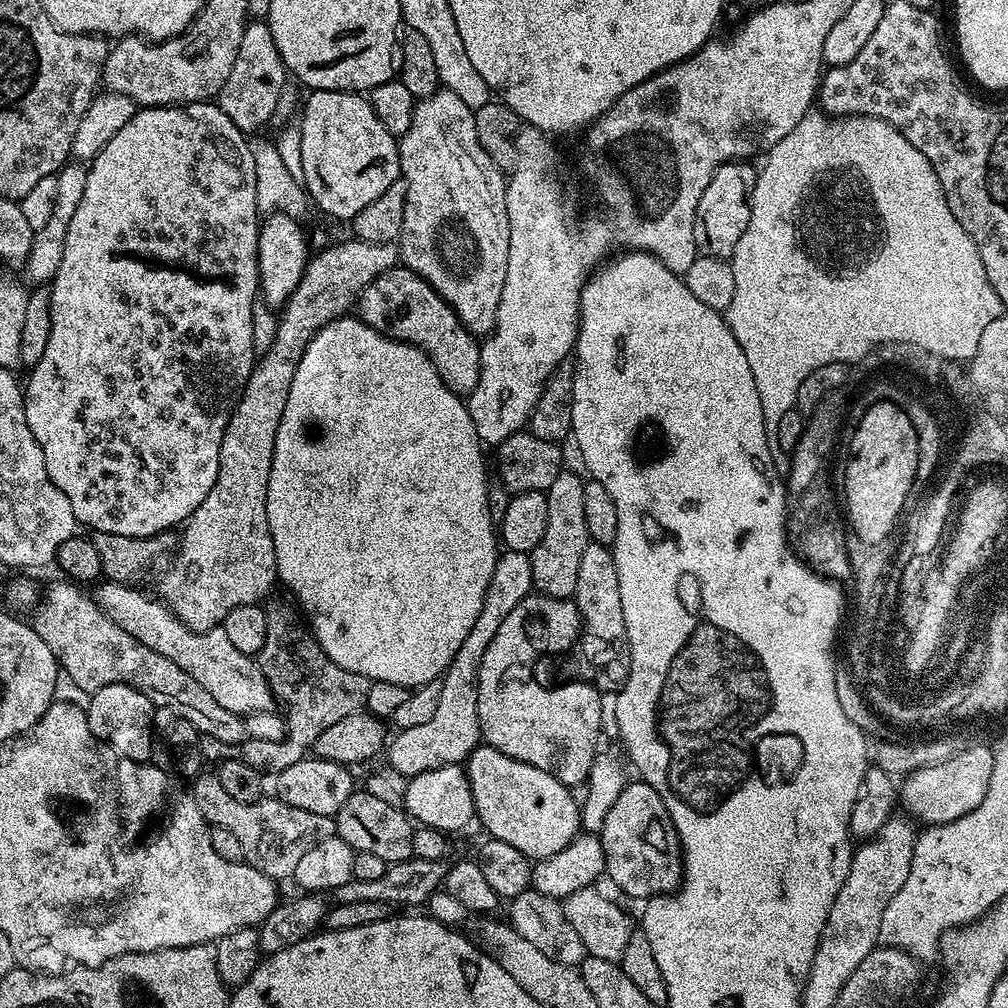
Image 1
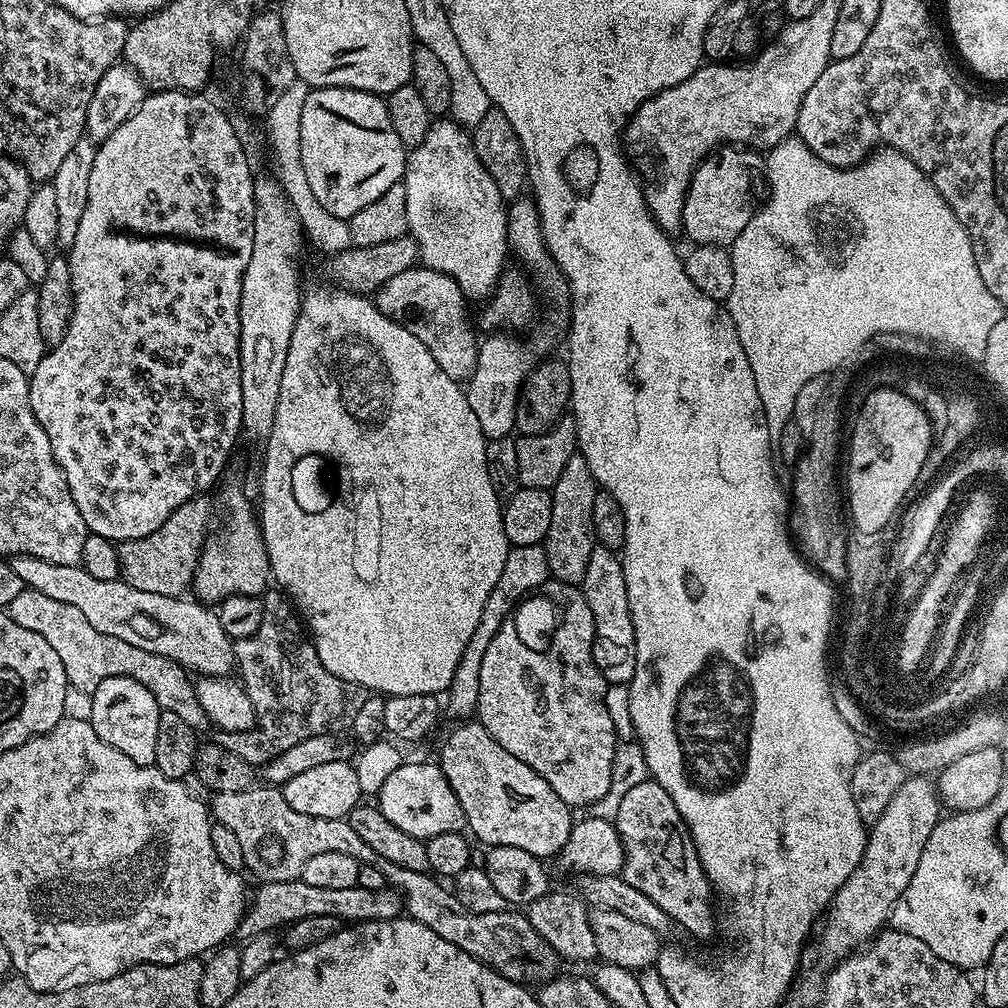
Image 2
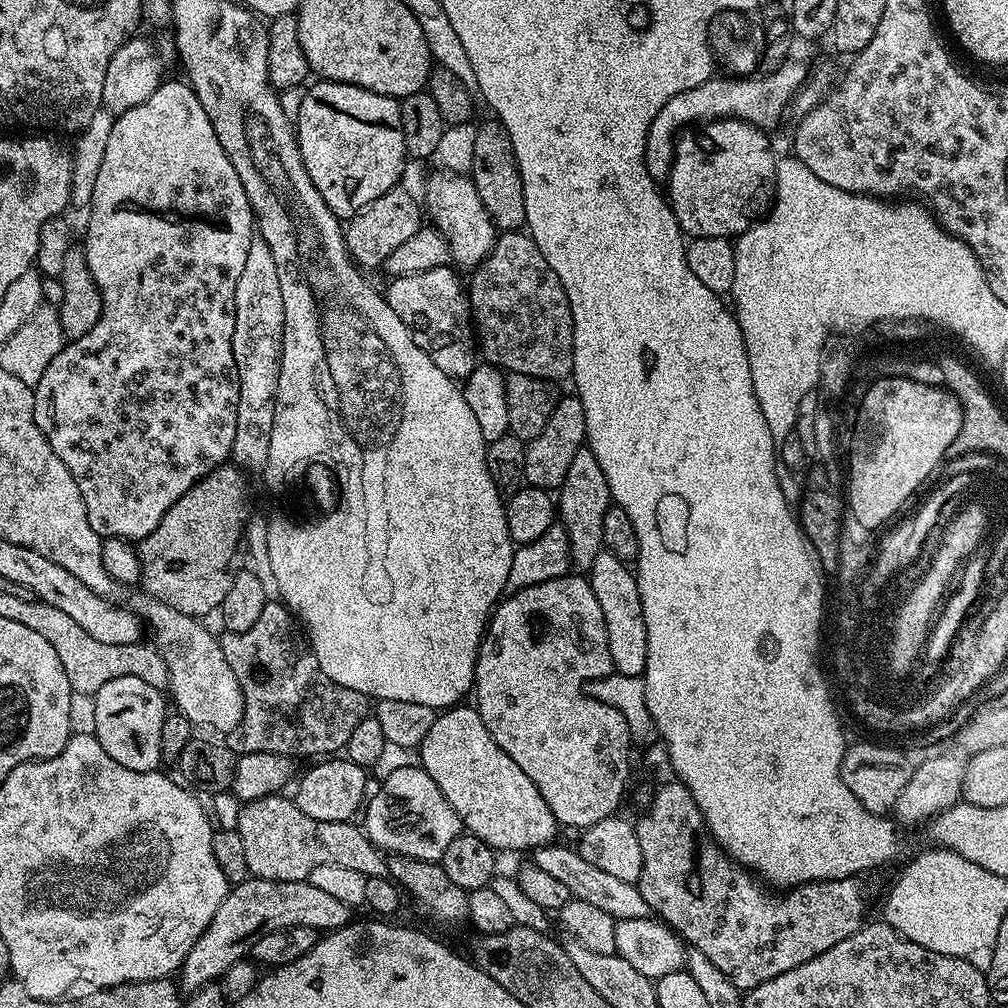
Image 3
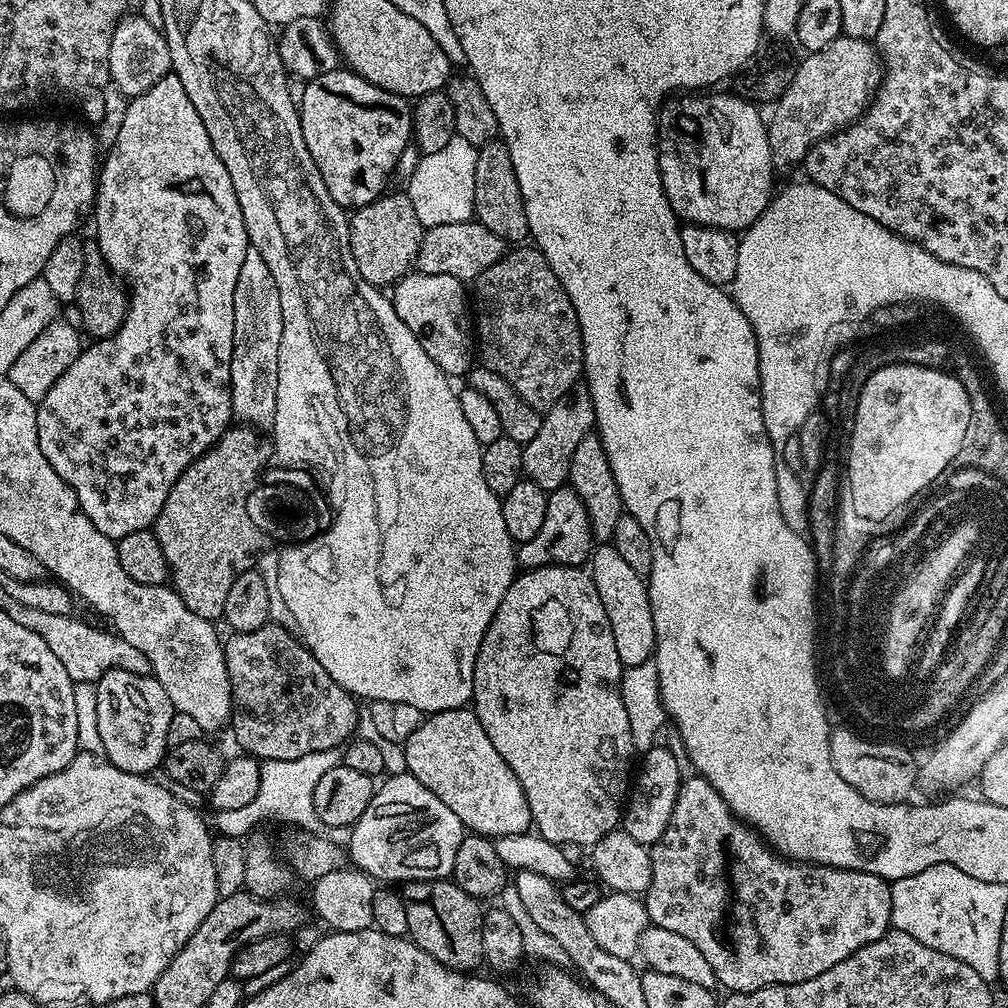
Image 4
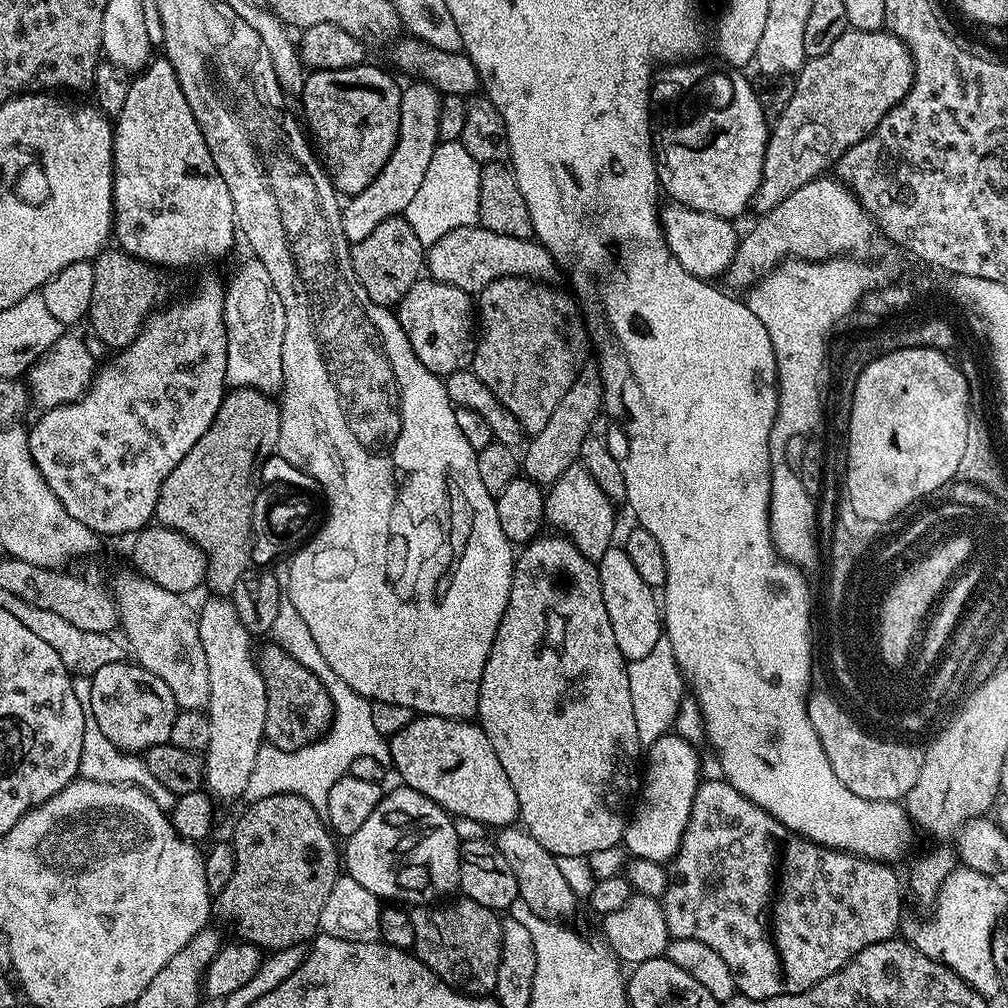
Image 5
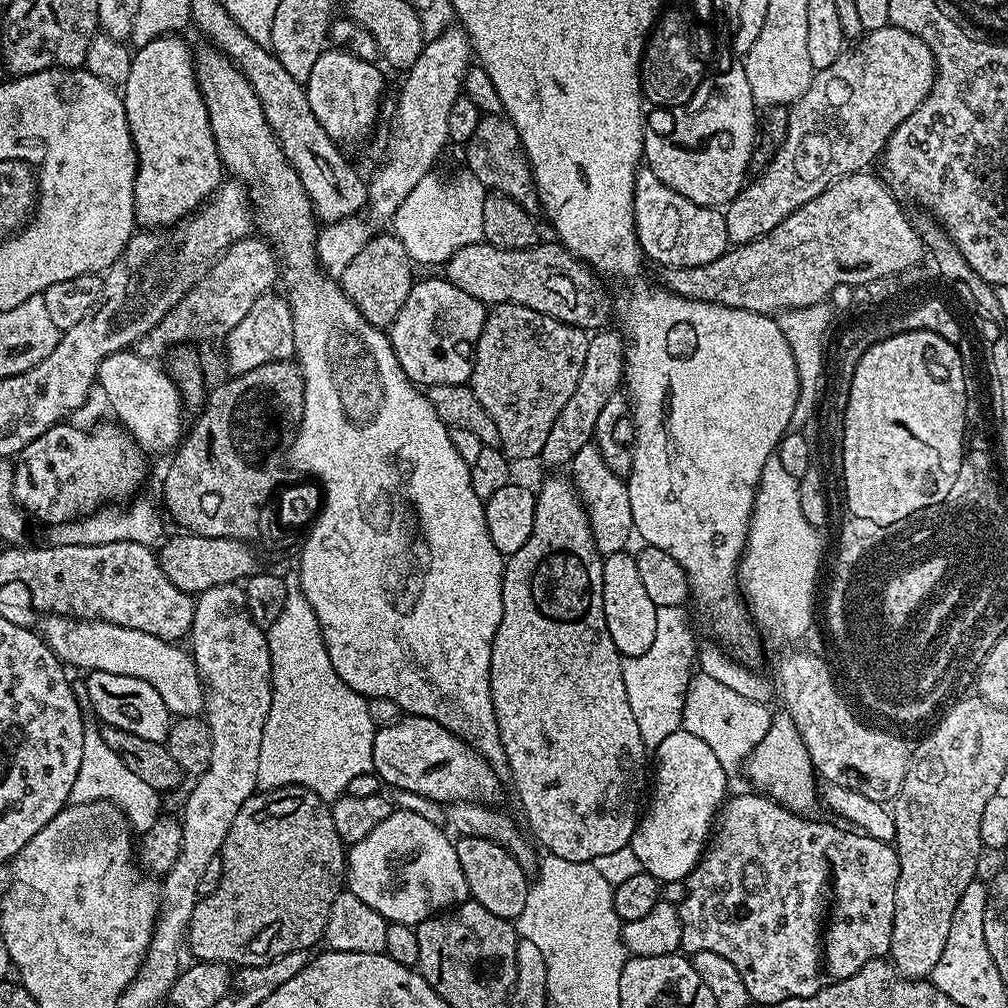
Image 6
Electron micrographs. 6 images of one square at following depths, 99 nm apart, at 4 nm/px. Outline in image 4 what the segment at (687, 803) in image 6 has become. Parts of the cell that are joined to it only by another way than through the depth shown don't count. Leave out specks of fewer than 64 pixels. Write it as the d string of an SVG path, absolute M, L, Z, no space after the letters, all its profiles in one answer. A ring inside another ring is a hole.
M654 746L643 753L638 771L634 776L634 783L630 788L622 813L622 829L635 842L651 846L662 838L666 826L670 822L670 814L674 814L674 802L678 798L678 790L682 779L680 772L681 757L665 746Z

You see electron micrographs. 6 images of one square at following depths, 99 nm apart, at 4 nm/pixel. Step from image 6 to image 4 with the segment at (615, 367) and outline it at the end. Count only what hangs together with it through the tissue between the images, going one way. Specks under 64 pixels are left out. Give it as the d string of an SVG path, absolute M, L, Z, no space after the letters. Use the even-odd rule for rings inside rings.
M577 386L571 388L558 402L543 413L538 434L530 438L530 442L523 445L522 466L524 476L532 480L538 486L542 486L544 492L555 492L556 489L568 484L570 474L570 458L574 458L574 449L578 442L586 438L596 427L596 415L594 414L594 402L587 387Z

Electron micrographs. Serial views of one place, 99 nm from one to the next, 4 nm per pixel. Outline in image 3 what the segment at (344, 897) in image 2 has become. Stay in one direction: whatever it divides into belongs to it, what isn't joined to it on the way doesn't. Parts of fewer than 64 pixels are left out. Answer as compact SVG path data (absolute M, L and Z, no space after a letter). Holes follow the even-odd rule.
M250 876L247 880L233 885L228 896L218 906L218 914L210 918L210 926L190 946L190 954L178 969L178 984L185 993L191 994L202 986L219 981L234 966L234 962L245 959L252 947L266 934L288 927L314 927L320 934L336 931L351 923L351 907L338 898L324 893L318 886L299 880L298 882L278 882L274 879L258 879Z

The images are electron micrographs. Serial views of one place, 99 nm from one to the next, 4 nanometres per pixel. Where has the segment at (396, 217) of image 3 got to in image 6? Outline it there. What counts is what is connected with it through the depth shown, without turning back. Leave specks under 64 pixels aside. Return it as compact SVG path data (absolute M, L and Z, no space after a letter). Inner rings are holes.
M373 234L370 242L358 250L357 256L346 266L344 273L338 277L338 283L352 299L354 306L376 328L387 329L398 318L398 310L402 310L402 302L406 302L406 294L410 294L414 283L414 265L406 254L406 246L394 234L380 236Z

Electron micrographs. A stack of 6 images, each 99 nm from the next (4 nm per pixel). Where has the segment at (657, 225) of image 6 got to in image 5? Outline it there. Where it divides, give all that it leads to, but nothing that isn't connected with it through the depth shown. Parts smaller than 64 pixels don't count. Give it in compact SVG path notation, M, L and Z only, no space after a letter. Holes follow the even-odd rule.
M668 202L660 210L660 228L668 249L682 262L682 267L698 278L709 282L723 277L736 253L738 231L731 219L718 214L706 214L702 210L687 208L675 202Z

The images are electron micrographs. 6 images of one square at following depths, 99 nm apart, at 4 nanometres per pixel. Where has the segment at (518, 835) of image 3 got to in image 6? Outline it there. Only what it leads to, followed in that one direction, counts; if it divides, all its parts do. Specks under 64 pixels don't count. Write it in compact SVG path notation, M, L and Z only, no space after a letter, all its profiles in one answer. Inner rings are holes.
M407 714L401 715L400 719L395 720L390 726L376 729L372 771L387 787L389 784L389 789L412 791L427 799L436 800L443 806L460 802L492 806L497 803L496 799L499 798L502 788L502 782L496 776L495 770L466 741L460 740L453 732L446 730L430 718Z

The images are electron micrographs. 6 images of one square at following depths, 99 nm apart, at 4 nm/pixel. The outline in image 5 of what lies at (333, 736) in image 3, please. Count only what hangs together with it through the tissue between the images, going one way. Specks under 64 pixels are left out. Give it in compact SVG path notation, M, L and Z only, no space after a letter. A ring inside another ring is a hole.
M265 644L261 652L259 649L255 653L256 666L262 674L268 699L264 739L278 750L292 752L328 731L332 724L333 702L311 672L307 672L301 664L295 664L276 644Z

